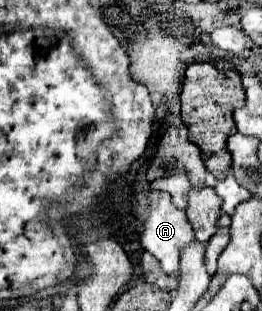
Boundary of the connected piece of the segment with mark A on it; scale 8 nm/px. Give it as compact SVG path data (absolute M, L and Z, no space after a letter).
M149 191L149 211L145 219L141 221L141 233L139 233L141 245L145 251L149 251L163 267L167 275L179 275L179 253L183 245L187 245L193 239L193 229L185 217L185 211L177 209L171 203L171 197L163 191Z

